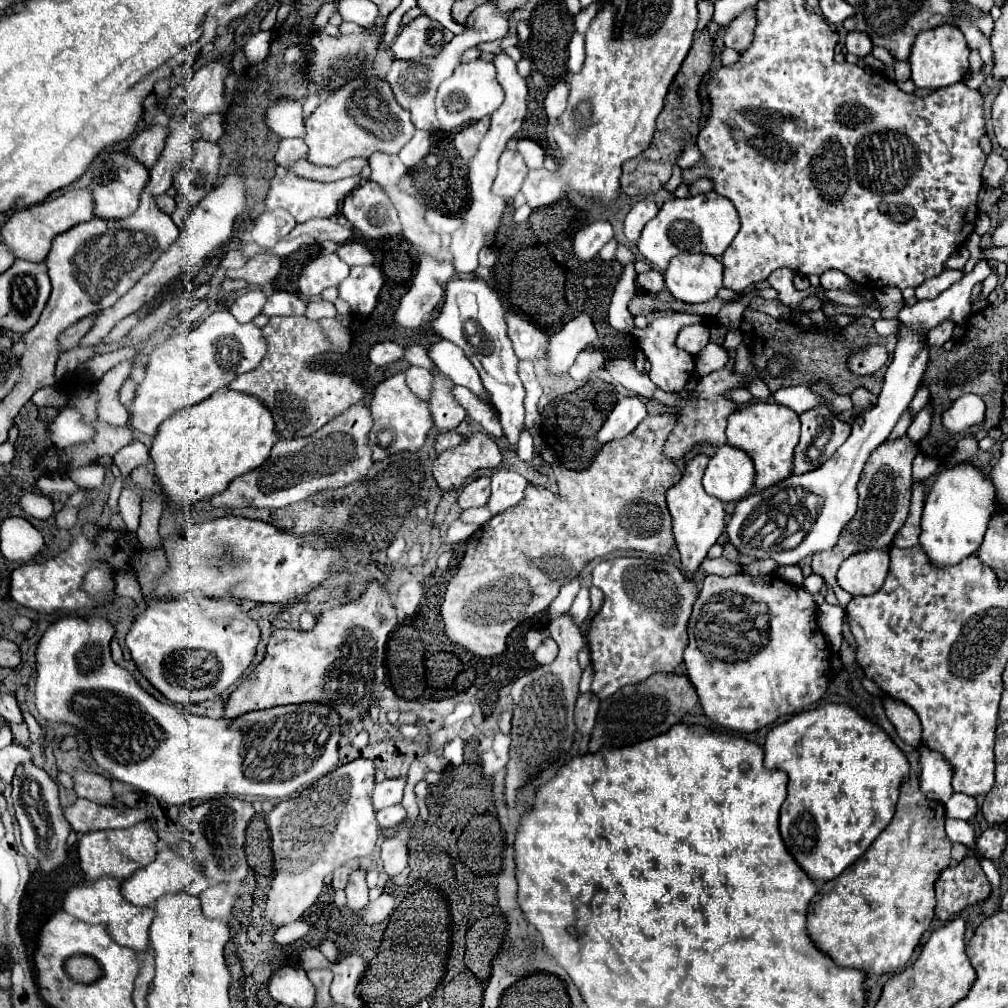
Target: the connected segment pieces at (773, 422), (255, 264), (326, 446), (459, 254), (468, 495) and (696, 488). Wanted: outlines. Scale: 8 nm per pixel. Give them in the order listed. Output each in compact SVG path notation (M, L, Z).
M753 401L743 407L737 407L729 415L727 423L727 443L743 449L755 463L755 489L761 491L771 487L777 481L783 481L793 473L793 449L799 441L799 417L793 409L769 403L769 401Z
M257 255L257 257L251 257L245 267L241 269L235 269L235 271L227 271L227 277L231 279L245 279L247 283L251 285L269 285L275 275L279 273L281 269L281 257L273 257L273 255Z
M359 401L353 407L349 407L345 413L341 413L337 419L329 421L327 425L323 425L315 435L309 437L301 437L301 439L281 439L275 443L275 447L271 449L269 459L259 467L253 469L237 479L233 479L229 483L229 487L213 497L207 499L207 503L211 507L227 507L227 509L235 509L235 507L267 507L267 509L277 509L277 507L285 507L289 503L301 501L317 491L323 489L339 489L339 487L347 487L355 481L359 481L361 477L367 475L367 471L371 469L373 461L371 461L371 449L367 447L367 435L373 427L373 419L369 409Z
M499 51L495 55L493 63L497 67L499 85L505 91L505 101L491 115L491 127L489 127L485 139L481 141L481 147L479 147L477 155L471 159L471 165L469 165L467 179L470 186L471 203L463 215L465 223L463 223L461 229L457 229L453 233L453 241L451 241L451 247L449 247L453 259L457 261L457 267L455 267L457 273L471 273L471 271L477 269L477 265L479 265L477 263L477 253L485 245L485 235L495 233L497 227L499 227L499 221L501 221L501 215L503 215L503 209L505 209L505 201L491 193L491 183L493 183L495 173L497 173L497 159L499 159L499 155L505 151L507 141L521 129L523 117L527 113L527 83L517 73L517 63L505 51Z
M485 475L479 477L479 479L475 479L475 481L471 481L471 483L467 483L461 489L461 493L459 493L459 499L457 499L459 507L461 509L483 507L487 503L487 499L489 499L489 493L491 493L489 483L491 483L491 479L485 477Z
M699 453L693 459L687 461L683 477L667 489L667 507L673 517L673 535L677 541L677 549L681 553L681 567L687 575L687 579L695 581L695 573L701 565L701 561L707 557L707 551L717 543L719 535L725 527L725 509L723 503L717 501L717 497L705 493L703 489L703 471L709 463L709 455Z

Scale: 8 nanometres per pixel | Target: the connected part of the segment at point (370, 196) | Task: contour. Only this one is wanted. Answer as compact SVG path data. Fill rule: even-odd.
M367 181L351 191L343 201L343 215L365 239L395 237L401 233L397 209L381 185Z

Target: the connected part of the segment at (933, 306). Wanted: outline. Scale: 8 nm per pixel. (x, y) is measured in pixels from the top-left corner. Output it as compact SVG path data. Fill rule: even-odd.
M977 261L971 273L943 291L931 301L917 301L913 307L903 307L899 311L899 321L907 323L909 329L917 333L927 333L943 321L953 321L955 325L965 325L971 317L971 289L977 281L987 279L991 267L987 261Z

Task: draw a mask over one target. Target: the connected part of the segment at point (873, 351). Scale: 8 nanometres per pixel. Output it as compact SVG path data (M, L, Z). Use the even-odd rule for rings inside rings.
M869 347L863 353L857 353L855 357L849 359L851 369L859 375L867 375L867 373L875 373L877 369L881 369L887 363L887 351L883 347Z

